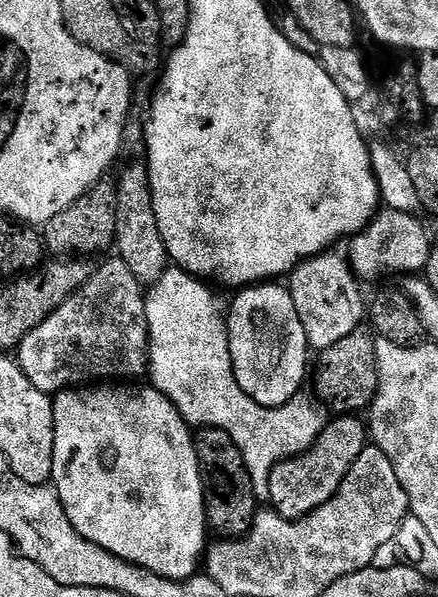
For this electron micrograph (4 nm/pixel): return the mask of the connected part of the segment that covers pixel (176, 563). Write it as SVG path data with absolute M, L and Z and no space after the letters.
M82 385L76 389L58 391L56 395L52 396L55 443L53 445L51 483L67 513L67 521L71 521L71 525L75 525L75 529L84 539L99 545L99 549L103 549L123 561L133 563L137 567L147 569L164 579L191 579L198 574L207 550L207 542L205 543L205 535L207 536L205 486L199 473L195 435L190 424L186 423L177 412L177 406L164 393L152 385L133 386L137 385Z

